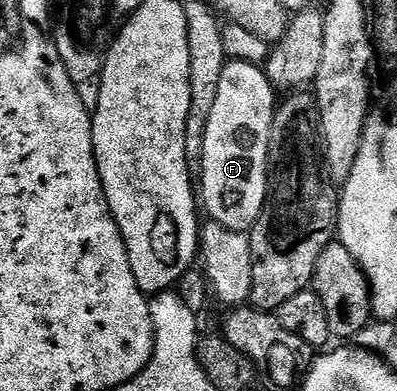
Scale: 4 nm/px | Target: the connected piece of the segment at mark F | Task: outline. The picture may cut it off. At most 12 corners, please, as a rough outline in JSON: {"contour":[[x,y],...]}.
{"contour":[[228,60],[203,140],[201,205],[250,231],[269,192],[277,90]]}

